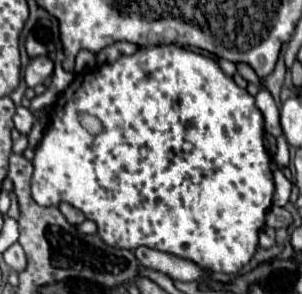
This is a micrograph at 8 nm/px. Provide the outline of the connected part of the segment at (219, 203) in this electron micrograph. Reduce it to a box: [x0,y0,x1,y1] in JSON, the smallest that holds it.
[32,44,274,274]

